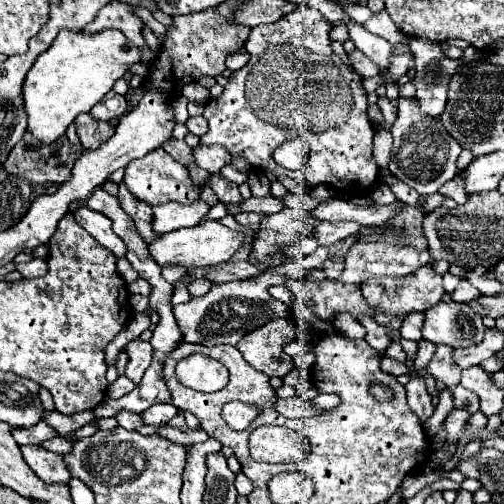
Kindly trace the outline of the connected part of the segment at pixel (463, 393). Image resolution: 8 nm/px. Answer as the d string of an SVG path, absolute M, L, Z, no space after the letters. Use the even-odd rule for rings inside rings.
M456 386L452 390L452 394L454 394L454 408L468 410L470 414L476 414L480 410L480 398L474 392L470 392L470 390L462 388L462 386Z

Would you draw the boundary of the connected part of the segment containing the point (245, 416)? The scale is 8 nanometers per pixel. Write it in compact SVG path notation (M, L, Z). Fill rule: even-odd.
M228 402L222 410L222 416L226 420L226 424L232 428L232 430L246 430L250 426L250 422L258 416L258 408L252 406L252 404L246 404L246 402Z

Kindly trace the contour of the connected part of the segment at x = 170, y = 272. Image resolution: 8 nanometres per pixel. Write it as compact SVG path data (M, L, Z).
M176 265L176 266L166 266L161 268L161 274L163 278L170 284L175 285L175 283L180 279L183 275L187 273L187 269Z

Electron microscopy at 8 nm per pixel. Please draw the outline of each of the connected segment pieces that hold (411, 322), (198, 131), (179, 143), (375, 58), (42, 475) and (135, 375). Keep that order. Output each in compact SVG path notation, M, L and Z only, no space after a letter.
M412 312L404 318L402 326L400 326L400 334L402 338L408 338L408 340L420 340L422 334L422 324L424 324L424 312Z
M194 116L194 118L188 118L186 126L188 126L188 130L190 130L194 136L204 136L204 134L206 134L206 130L208 130L204 116Z
M171 139L170 142L163 144L163 148L185 167L188 167L194 161L193 150L184 140Z
M358 22L348 24L348 32L350 32L350 40L356 44L356 48L360 52L364 52L378 68L382 68L386 72L388 64L390 64L388 58L392 56L392 44L388 40L384 40L382 36L368 32Z
M20 446L26 464L38 474L40 480L48 484L68 484L70 474L62 458L54 452L44 450L42 446Z
M132 340L128 346L128 364L126 364L126 370L124 374L134 382L138 384L140 378L144 376L144 370L150 366L152 362L152 344L150 342L140 342L140 340Z

